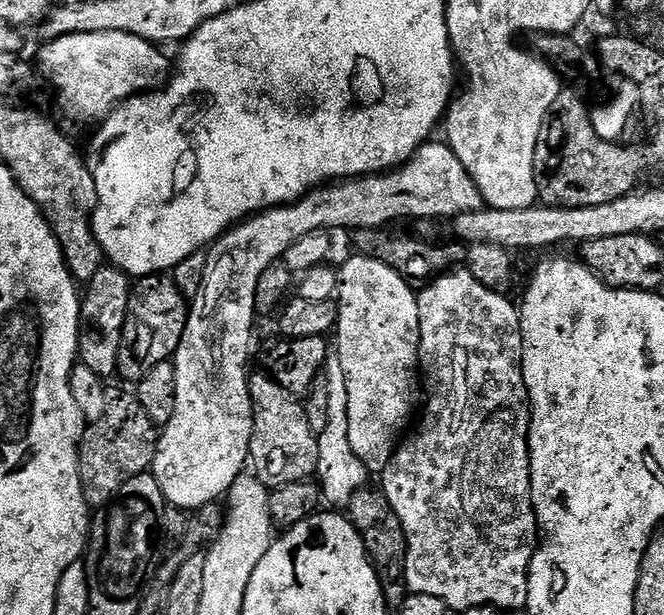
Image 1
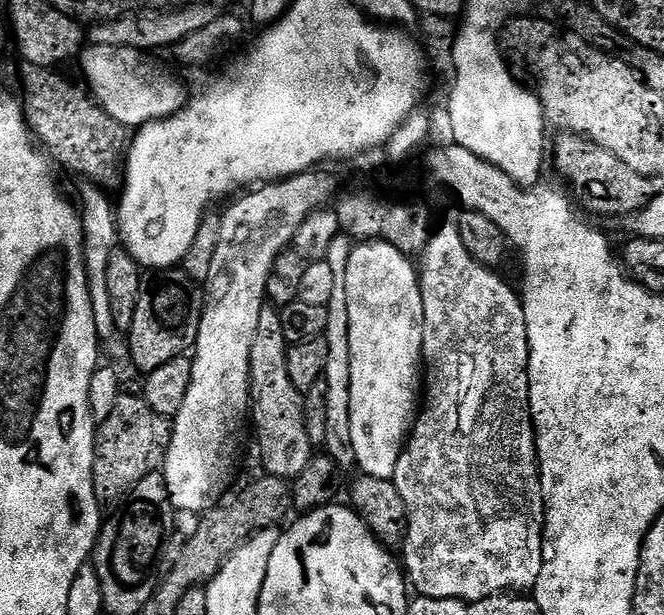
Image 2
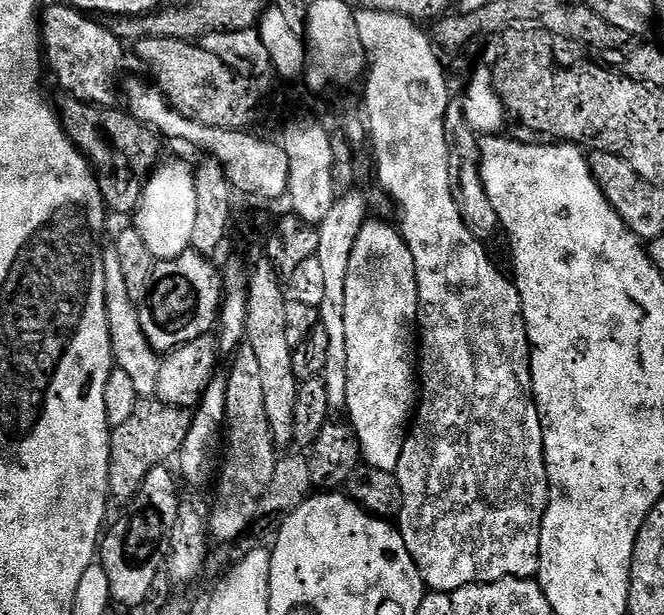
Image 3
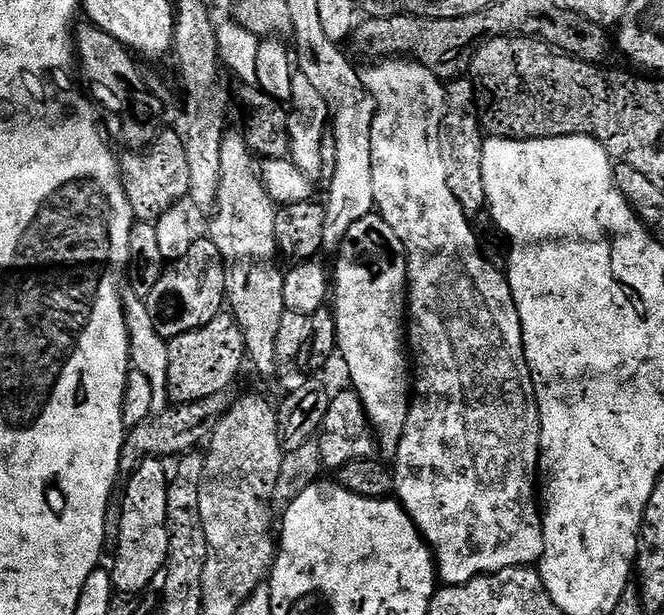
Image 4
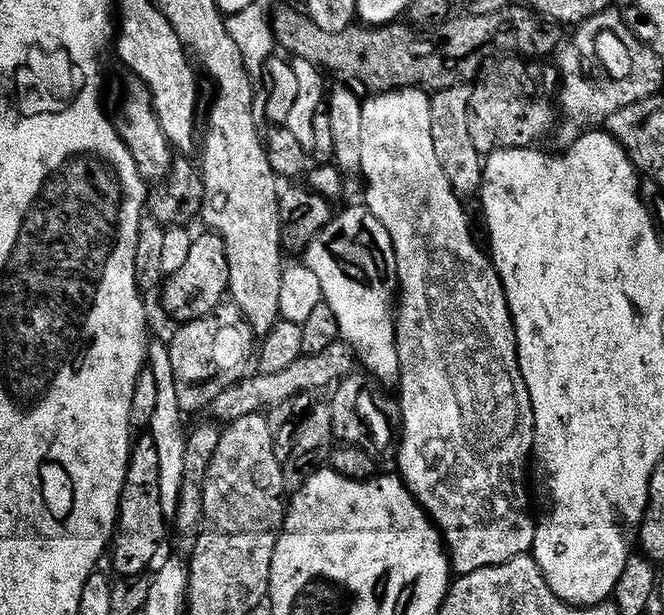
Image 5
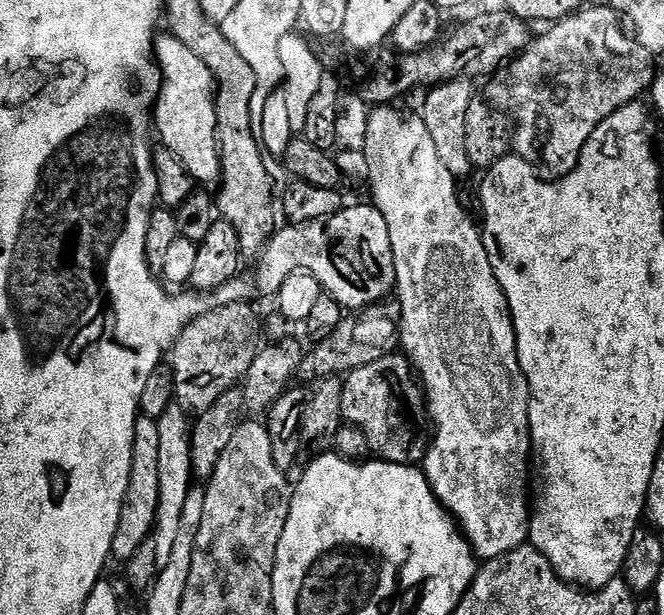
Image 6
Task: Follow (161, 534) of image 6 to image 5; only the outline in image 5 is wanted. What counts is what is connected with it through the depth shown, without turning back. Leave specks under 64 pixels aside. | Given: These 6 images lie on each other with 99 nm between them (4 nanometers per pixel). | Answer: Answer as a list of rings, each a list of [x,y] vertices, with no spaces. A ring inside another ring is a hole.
[[[153,339],[148,346],[147,367],[158,381],[158,402],[154,409],[154,418],[150,418],[147,431],[158,446],[158,494],[162,502],[162,514],[166,518],[175,517],[178,510],[178,498],[182,494],[182,477],[185,476],[186,427],[180,419],[182,413],[178,406],[178,386],[174,386],[174,366],[170,362],[170,350],[165,341]]]

